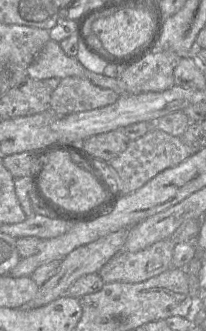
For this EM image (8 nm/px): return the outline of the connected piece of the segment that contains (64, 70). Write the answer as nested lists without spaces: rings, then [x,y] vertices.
[[[49,40],[46,43],[46,45],[43,47],[43,49],[35,58],[35,60],[32,62],[32,64],[27,68],[26,75],[30,78],[41,81],[49,78],[63,79],[65,77],[76,76],[76,77],[88,79],[93,84],[104,89],[111,89],[120,95],[128,94],[128,93],[123,93],[119,85],[119,81],[116,78],[108,77],[103,73],[98,74],[88,70],[77,60],[76,57],[70,57],[66,55],[60,46],[60,43],[53,40]]]

